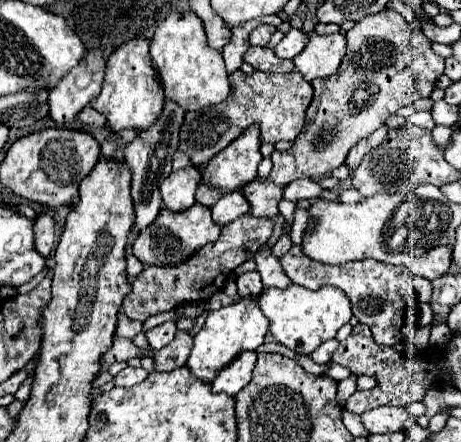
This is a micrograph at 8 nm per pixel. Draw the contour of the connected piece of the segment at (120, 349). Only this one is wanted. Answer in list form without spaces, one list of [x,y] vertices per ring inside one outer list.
[[[115,338],[113,344],[111,344],[111,348],[109,348],[109,350],[103,354],[103,358],[101,358],[99,374],[107,372],[109,366],[111,366],[113,362],[117,362],[117,360],[145,358],[145,356],[151,356],[151,358],[153,358],[153,354],[155,354],[153,348],[145,348],[145,350],[141,350],[141,348],[137,348],[137,346],[135,346],[131,340],[127,340],[127,338]]]

